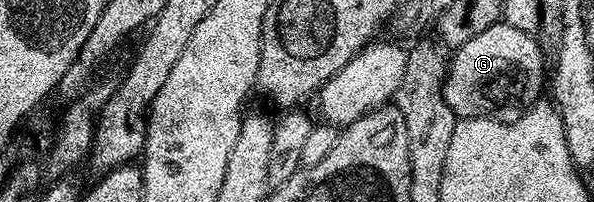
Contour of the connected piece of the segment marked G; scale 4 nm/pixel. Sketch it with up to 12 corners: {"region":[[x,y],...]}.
{"region":[[497,22],[451,53],[446,106],[509,124],[541,99],[533,33]]}

